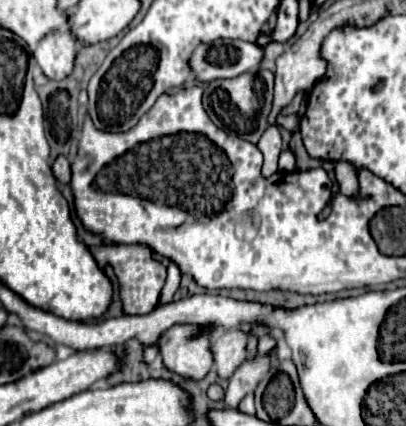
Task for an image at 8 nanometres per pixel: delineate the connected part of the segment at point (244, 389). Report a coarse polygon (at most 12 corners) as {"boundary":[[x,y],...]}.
{"boundary":[[261,336],[257,356],[245,360],[229,378],[227,408],[257,388],[271,358],[265,356],[277,340]]}

